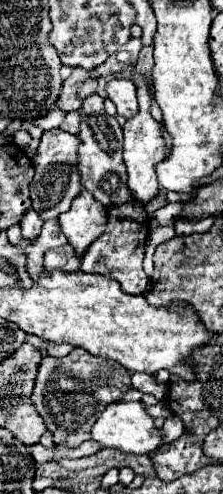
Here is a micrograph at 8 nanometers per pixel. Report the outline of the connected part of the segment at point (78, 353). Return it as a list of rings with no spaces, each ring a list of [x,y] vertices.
[[[74,348],[64,358],[44,356],[36,374],[32,400],[38,414],[44,418],[48,432],[52,432],[54,436],[54,444],[78,448],[84,440],[90,440],[90,428],[98,420],[102,410],[108,404],[120,400],[120,396],[132,388],[130,376],[132,372],[124,366],[110,366],[108,362],[100,364],[100,358],[82,356],[82,350],[78,348]]]

